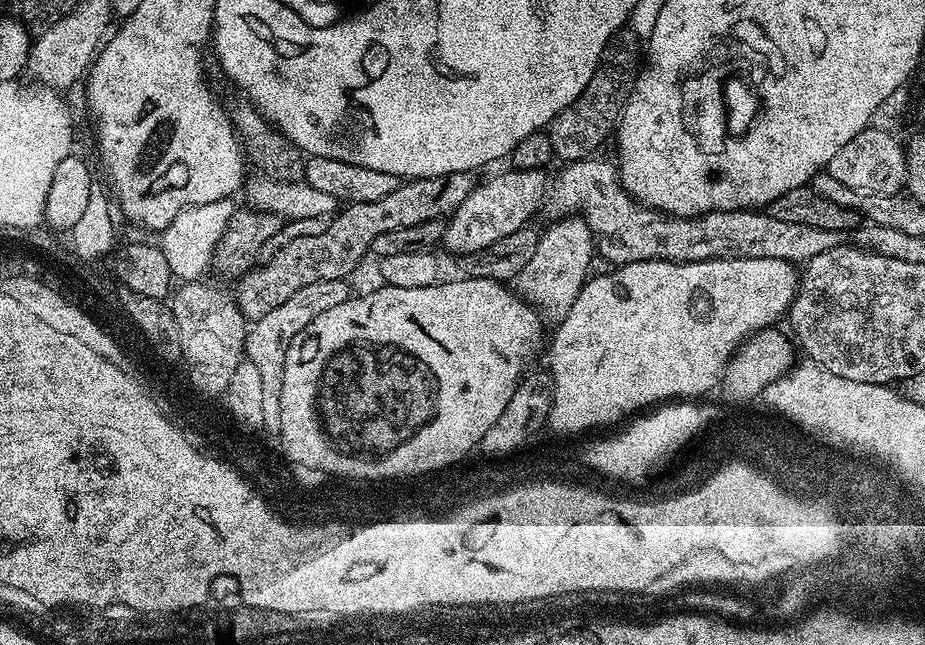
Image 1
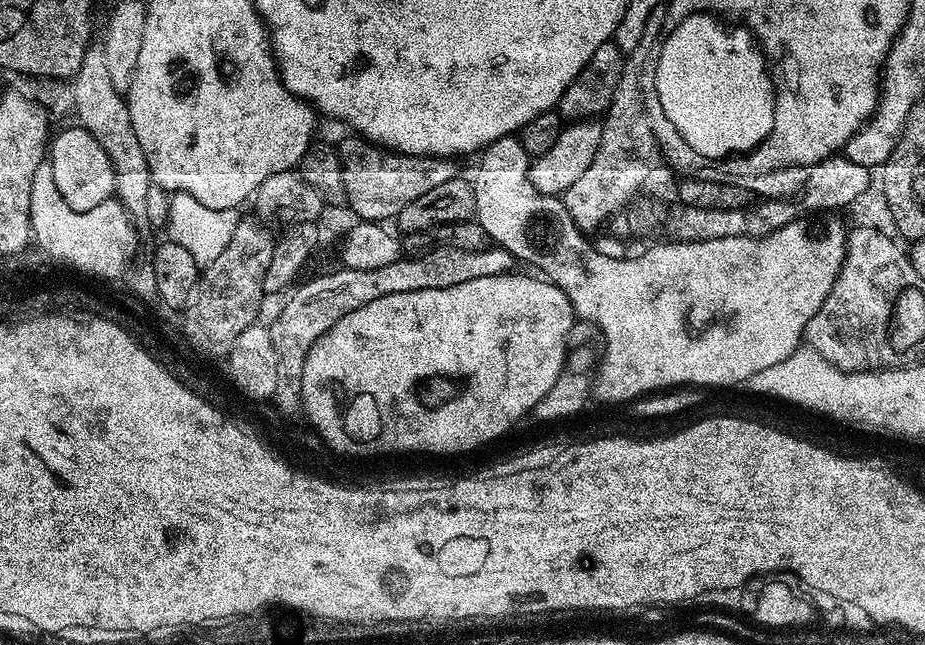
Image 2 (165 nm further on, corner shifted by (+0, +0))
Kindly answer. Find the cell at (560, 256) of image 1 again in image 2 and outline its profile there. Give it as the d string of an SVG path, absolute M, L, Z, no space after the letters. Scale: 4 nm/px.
M664 8L654 9L650 14L650 22L646 22L646 34L642 34L642 42L638 42L638 46L625 55L622 78L618 78L618 90L614 90L614 98L602 117L602 142L598 146L598 154L594 154L594 162L590 162L582 178L578 178L570 190L562 193L570 218L574 218L577 228L585 234L593 234L608 219L609 223L621 215L629 207L633 199L631 196L651 178L656 159L661 159L660 145L656 143L650 122L646 120L645 108L640 108L640 94L646 89L644 75L649 75L650 65L657 55L666 28L664 14Z

